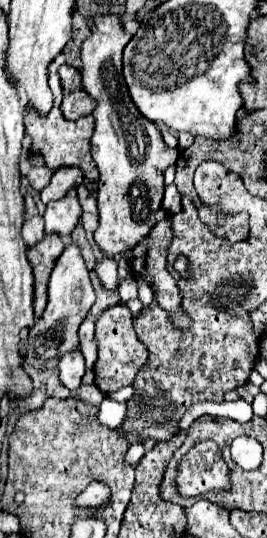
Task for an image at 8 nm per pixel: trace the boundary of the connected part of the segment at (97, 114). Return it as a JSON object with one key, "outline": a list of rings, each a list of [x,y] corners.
{"outline":[[[97,16],[95,30],[81,46],[83,60],[83,88],[97,100],[93,110],[95,132],[91,138],[91,156],[97,164],[101,180],[97,184],[99,196],[99,228],[95,242],[107,256],[117,256],[131,246],[137,246],[153,228],[155,214],[161,208],[163,172],[179,158],[179,150],[165,146],[159,128],[137,112],[121,70],[121,54],[131,34],[121,28],[117,16]]]}

